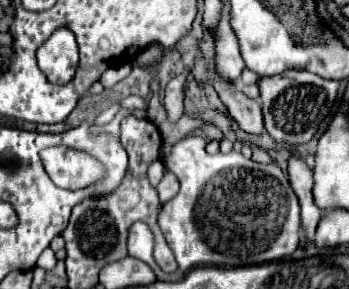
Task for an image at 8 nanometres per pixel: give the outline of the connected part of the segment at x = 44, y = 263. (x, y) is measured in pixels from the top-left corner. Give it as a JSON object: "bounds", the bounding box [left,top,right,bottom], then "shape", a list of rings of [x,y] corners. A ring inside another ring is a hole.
{"bounds":[37,248,55,270],"shape":[[[47,248],[39,260],[37,260],[37,268],[43,268],[43,270],[53,270],[55,268],[55,254],[51,248]]]}

